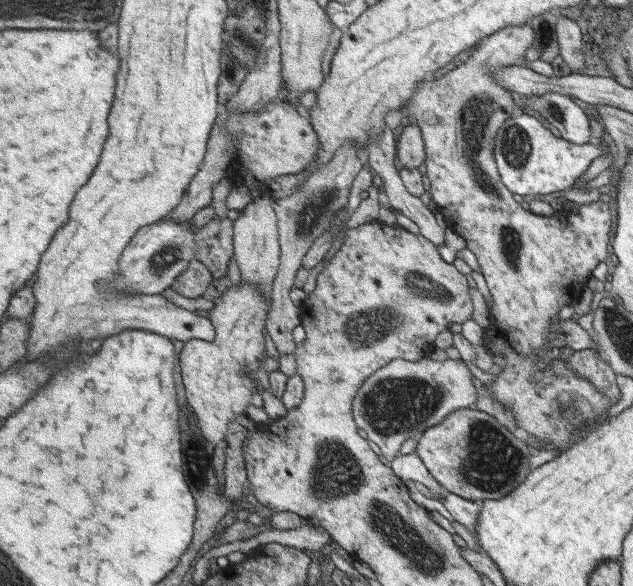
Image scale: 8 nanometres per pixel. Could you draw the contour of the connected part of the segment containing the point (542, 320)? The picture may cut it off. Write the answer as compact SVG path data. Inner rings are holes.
M529 24L518 26L508 25L499 31L494 31L494 33L484 38L480 45L477 45L472 54L468 56L468 59L466 59L466 61L460 66L435 79L428 78L424 79L422 82L418 82L416 91L412 92L410 100L408 100L408 102L402 106L402 111L406 111L409 116L415 118L413 123L419 128L420 136L424 141L424 151L427 153L427 159L424 161L424 173L426 173L426 179L428 179L428 183L430 183L431 199L437 204L438 210L440 214L443 215L443 219L445 220L447 227L454 231L454 233L460 235L460 237L463 237L466 243L466 248L468 248L468 250L475 255L475 259L479 265L479 271L483 275L483 278L486 281L486 286L488 287L490 293L491 306L489 307L489 317L491 319L491 323L494 323L494 327L498 329L498 331L496 331L498 336L502 337L504 341L510 341L510 345L512 345L512 351L514 351L514 357L510 357L510 359L506 358L508 355L504 354L502 355L502 358L492 357L492 363L500 365L500 372L495 375L495 379L493 381L490 381L490 383L484 385L484 389L491 391L495 397L495 400L502 404L504 409L505 407L510 408L516 427L524 429L524 431L527 431L527 433L530 434L530 436L536 436L536 438L540 438L540 440L542 440L542 450L558 449L558 453L560 453L562 450L570 448L570 444L574 444L574 442L578 442L580 438L584 438L578 437L577 432L582 433L582 431L585 431L588 433L590 430L594 430L598 424L602 424L604 419L608 418L608 416L601 418L600 415L603 413L603 411L606 413L607 408L612 405L608 403L608 399L604 397L604 393L600 393L600 391L598 391L596 387L592 387L592 384L588 383L586 379L582 379L580 375L576 375L574 371L570 371L570 369L568 369L568 365L566 365L566 361L552 360L551 362L547 363L543 369L539 369L536 366L536 361L547 350L549 350L552 345L555 345L553 341L553 335L552 332L549 331L549 327L550 323L553 322L554 318L556 318L556 315L558 315L559 309L564 304L575 303L577 301L580 291L582 290L582 285L584 285L584 281L590 277L590 275L588 275L588 271L594 268L594 263L596 263L596 261L602 261L602 259L606 257L608 235L604 235L604 233L608 233L608 231L610 231L612 219L610 219L610 209L608 209L608 205L600 200L592 201L586 204L580 204L576 209L576 212L570 210L565 212L555 212L551 216L537 215L530 212L530 210L524 210L524 208L518 205L517 202L514 203L514 201L512 201L512 197L510 197L510 193L506 191L504 184L501 182L499 173L496 169L494 157L492 157L493 140L496 130L502 126L502 121L510 118L510 116L512 116L510 115L510 111L516 108L514 107L514 103L512 103L512 97L510 97L508 89L502 88L500 85L496 84L491 75L493 75L493 69L501 69L502 67L507 67L508 65L516 65L514 64L514 59L522 57L522 55L524 55L524 51L530 48L532 37L534 37L534 31L531 29ZM572 217L578 217L580 221L592 221L592 223L596 225L596 227L594 227L594 231L584 231L584 233L602 233L602 235L584 235L584 237L582 237L582 233L574 233L574 225L570 223L570 219L572 219Z

